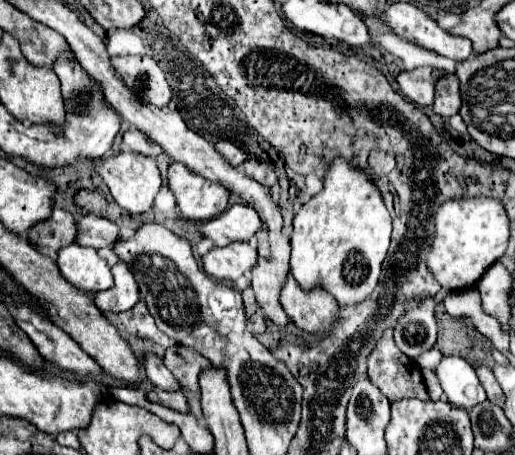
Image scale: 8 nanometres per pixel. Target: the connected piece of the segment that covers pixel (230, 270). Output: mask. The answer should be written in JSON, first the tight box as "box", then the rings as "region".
{"box":[203,241,257,281],"region":[[[247,241],[229,243],[225,247],[213,247],[203,257],[205,271],[215,279],[225,279],[225,281],[239,279],[255,263],[257,263],[257,251]]]}

